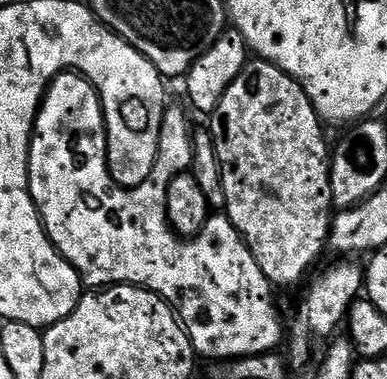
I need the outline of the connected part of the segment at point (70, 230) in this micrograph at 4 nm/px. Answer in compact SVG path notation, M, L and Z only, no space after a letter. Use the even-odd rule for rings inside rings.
M65 71L57 75L52 80L52 84L48 86L44 101L40 104L40 111L36 114L36 126L32 133L32 148L28 154L28 191L32 194L32 199L40 211L40 220L44 223L44 234L56 246L57 251L68 260L68 264L80 274L80 282L85 288L103 289L113 285L127 285L129 287L144 287L147 291L162 296L171 305L173 311L180 316L180 322L184 324L184 329L190 337L197 356L204 358L205 355L208 361L235 361L243 359L245 355L265 355L268 351L276 351L279 348L279 343L281 346L286 335L286 327L285 324L280 324L280 311L276 308L275 297L272 296L274 294L273 285L266 277L266 273L262 273L262 269L258 267L258 261L254 261L254 253L250 253L246 241L238 233L236 226L228 220L227 214L216 213L209 217L204 228L193 239L181 239L168 223L166 193L170 181L174 181L174 177L185 174L192 165L194 126L192 127L191 121L188 120L189 112L185 111L180 107L172 106L165 110L160 130L160 152L150 177L137 187L120 187L112 180L112 174L108 172L108 124L104 121L104 104L100 102L99 91L96 90L91 79L85 79L83 75L75 71Z

